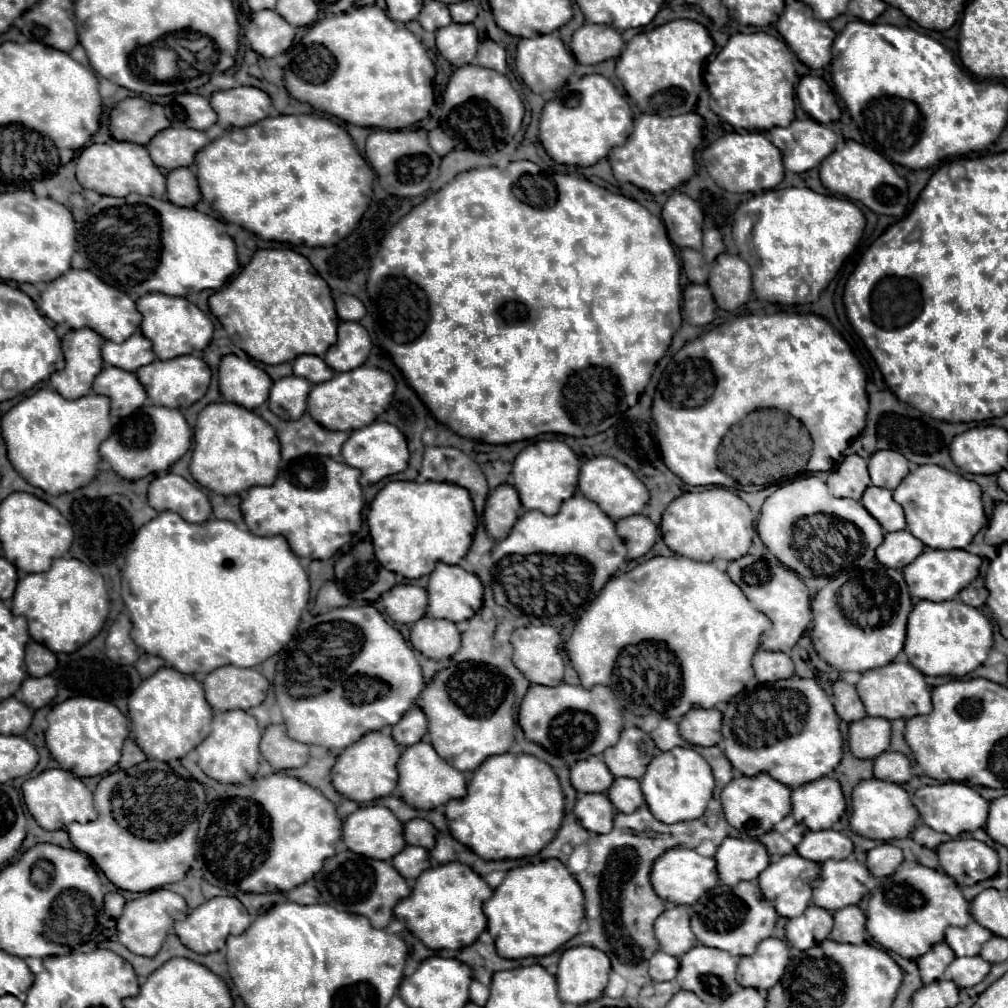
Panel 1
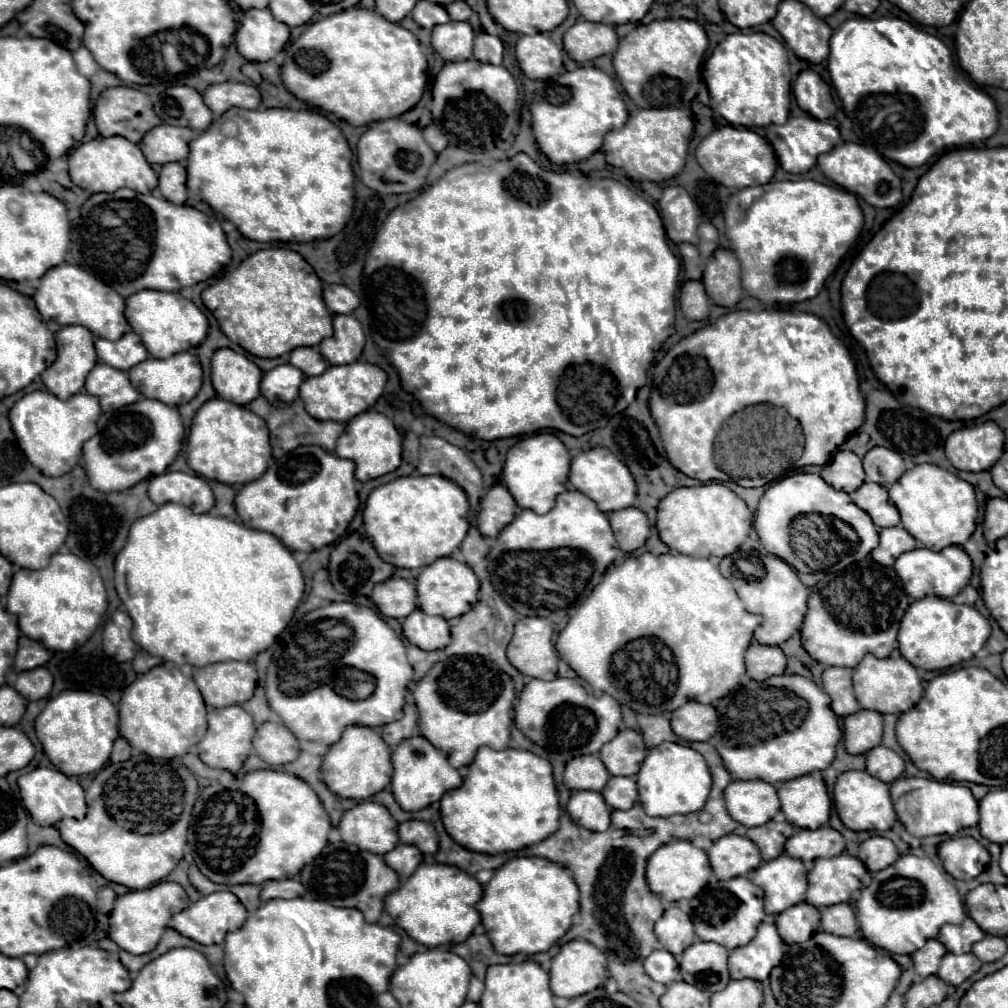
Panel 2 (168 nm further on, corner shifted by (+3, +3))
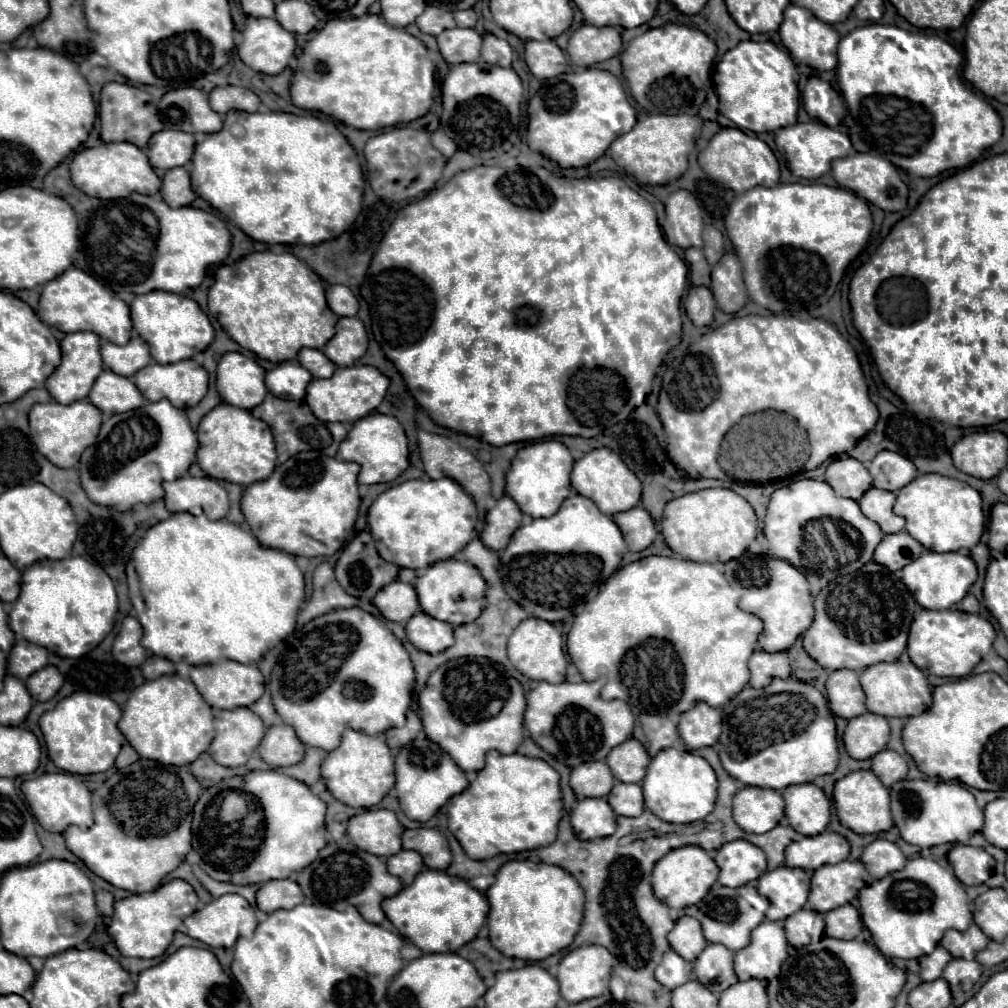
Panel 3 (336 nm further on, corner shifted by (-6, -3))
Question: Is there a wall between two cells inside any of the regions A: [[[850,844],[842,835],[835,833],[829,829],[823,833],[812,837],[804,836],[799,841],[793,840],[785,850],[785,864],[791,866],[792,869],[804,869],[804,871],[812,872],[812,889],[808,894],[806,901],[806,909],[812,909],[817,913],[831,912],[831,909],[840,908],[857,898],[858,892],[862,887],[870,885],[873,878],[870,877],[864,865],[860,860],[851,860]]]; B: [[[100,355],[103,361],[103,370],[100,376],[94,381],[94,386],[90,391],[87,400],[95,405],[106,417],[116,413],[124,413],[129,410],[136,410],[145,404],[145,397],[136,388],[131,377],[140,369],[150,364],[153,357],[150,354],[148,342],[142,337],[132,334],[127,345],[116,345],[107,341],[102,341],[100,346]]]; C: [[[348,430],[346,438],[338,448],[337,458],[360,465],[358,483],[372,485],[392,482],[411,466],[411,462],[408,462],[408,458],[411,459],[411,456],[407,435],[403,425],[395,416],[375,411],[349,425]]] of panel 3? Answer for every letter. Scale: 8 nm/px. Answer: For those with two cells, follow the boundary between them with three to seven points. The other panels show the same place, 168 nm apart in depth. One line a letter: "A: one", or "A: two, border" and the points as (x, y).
A: two, border (849, 859), (822, 864), (813, 870)
B: two, border (104, 367), (117, 373), (130, 378)
C: one

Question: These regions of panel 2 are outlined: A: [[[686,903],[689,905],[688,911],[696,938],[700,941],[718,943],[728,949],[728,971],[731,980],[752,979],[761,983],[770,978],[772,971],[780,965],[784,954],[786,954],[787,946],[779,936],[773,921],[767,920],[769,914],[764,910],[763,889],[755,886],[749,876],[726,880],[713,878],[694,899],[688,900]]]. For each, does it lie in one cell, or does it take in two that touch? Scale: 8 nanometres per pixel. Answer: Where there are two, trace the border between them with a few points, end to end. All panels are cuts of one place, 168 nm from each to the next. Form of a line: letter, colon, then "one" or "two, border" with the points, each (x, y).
A: two, border (767, 920), (764, 920), (758, 926), (754, 935), (746, 944), (728, 951)

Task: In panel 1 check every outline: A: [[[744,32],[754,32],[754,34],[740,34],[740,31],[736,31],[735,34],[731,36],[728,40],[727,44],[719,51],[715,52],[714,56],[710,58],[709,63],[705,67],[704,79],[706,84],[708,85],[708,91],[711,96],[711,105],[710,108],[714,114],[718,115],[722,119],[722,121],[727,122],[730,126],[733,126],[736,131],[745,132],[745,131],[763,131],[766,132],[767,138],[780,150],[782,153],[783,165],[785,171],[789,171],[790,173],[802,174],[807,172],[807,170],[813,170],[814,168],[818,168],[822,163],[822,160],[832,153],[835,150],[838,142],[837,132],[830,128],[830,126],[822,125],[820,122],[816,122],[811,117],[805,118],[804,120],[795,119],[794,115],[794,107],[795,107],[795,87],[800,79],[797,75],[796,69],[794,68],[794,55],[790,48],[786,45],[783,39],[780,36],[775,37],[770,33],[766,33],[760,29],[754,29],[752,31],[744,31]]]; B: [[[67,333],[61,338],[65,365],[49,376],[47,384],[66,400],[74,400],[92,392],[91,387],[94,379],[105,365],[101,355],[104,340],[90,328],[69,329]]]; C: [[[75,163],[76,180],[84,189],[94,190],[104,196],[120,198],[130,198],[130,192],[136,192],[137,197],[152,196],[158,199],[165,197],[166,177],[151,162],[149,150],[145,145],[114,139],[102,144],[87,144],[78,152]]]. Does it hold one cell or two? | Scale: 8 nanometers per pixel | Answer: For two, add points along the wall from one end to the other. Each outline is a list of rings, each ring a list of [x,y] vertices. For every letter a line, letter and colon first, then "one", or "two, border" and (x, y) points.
A: two, border (795, 119), (787, 126), (771, 127), (766, 132)
B: one
C: one

